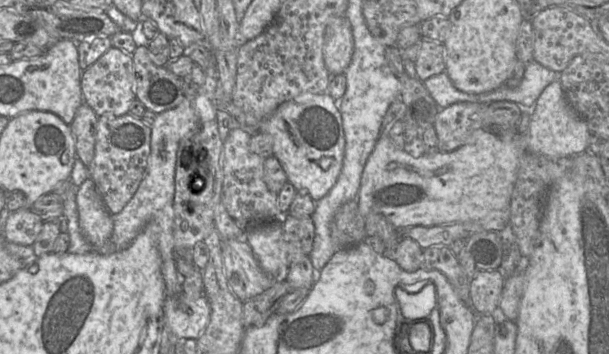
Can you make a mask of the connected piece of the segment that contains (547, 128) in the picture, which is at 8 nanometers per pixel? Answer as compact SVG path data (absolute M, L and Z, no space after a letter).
M552 82L536 101L527 133L500 136L496 127L478 129L466 142L452 152L437 152L414 158L404 149L397 148L390 139L388 127L381 130L375 148L364 167L357 196L360 213L366 217L371 213L385 216L396 228L413 226L438 226L481 219L492 211L510 207L511 197L517 181L521 157L525 152L543 155L552 160L587 151L592 132L587 123L572 109L563 91L561 82Z

